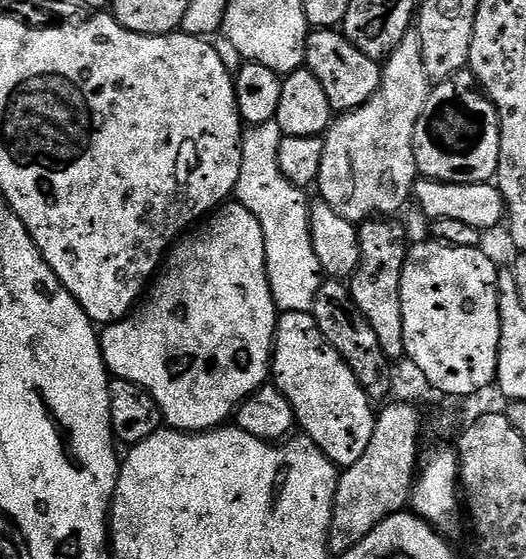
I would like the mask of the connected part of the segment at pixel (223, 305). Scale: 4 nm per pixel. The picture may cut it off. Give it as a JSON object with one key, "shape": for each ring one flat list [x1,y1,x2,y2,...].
{"shape":[[227,201,205,222,195,226,189,233,183,234,170,248,164,260,164,266,161,268,160,278,149,288,141,306,126,318,101,328,102,356,106,362,106,370,113,378,127,379,140,385,148,393,152,393,167,428,191,433,212,431,215,427,229,424,234,412,238,410,238,406,244,400,250,399,261,387,267,386,272,375,274,330,278,328,279,314,278,306,274,304,274,298,270,292,270,282,266,272,266,254,264,253,264,233,260,229,260,221,256,221,256,217,252,217,252,213,248,213,248,209,244,209,244,205,240,205,236,201]]}

